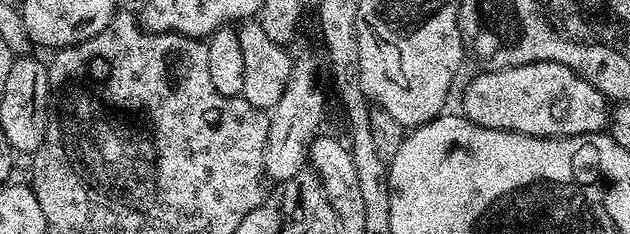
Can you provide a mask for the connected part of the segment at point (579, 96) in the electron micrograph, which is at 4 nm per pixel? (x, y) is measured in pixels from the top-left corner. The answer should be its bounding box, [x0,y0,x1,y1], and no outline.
[462,62,609,140]

